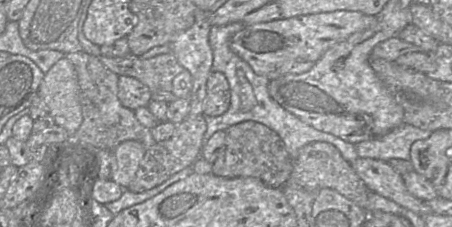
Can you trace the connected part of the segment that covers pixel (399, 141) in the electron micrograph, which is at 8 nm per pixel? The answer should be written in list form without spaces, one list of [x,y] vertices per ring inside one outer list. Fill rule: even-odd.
[[[403,122],[385,135],[359,142],[356,145],[358,156],[382,161],[391,159],[410,160],[411,146],[415,141],[427,139],[430,130],[420,129]]]

